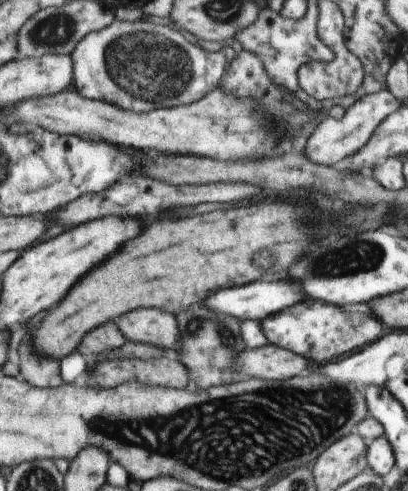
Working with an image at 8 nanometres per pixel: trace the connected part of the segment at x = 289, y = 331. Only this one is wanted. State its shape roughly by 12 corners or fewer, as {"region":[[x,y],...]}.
{"region":[[305,300],[263,318],[268,343],[320,366],[383,334],[368,303]]}

